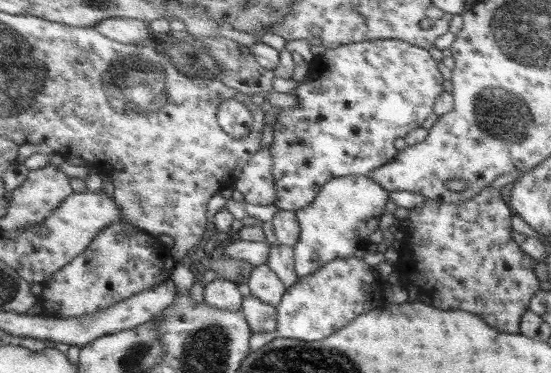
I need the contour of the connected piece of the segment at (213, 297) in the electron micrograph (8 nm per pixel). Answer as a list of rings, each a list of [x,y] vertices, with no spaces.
[[[217,278],[204,286],[204,301],[227,311],[242,309],[244,297],[239,291],[238,284],[229,279]]]

